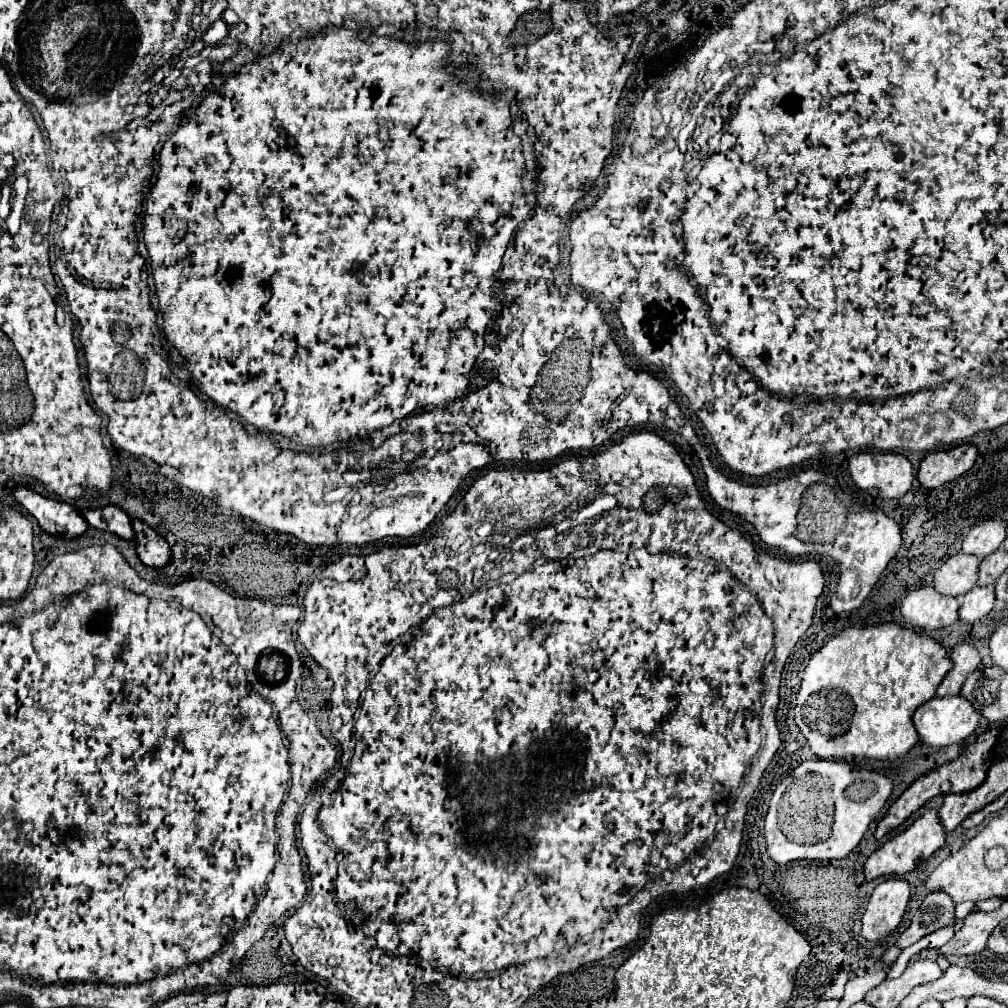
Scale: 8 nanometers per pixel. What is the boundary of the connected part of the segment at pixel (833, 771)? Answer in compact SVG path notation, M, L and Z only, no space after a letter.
M829 760L801 762L771 796L765 818L767 854L777 864L845 858L861 842L891 790L893 782L871 770L853 770L845 762Z

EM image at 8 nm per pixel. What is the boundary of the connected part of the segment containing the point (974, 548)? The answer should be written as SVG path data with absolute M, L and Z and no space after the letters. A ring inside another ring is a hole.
M985 520L977 524L963 540L963 552L973 554L979 560L997 552L1007 536L1007 526L1001 520Z

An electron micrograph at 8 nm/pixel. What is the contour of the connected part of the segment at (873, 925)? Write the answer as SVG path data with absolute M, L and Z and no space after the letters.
M899 878L881 882L867 904L863 914L861 934L869 942L879 942L887 938L901 922L909 902L909 884Z

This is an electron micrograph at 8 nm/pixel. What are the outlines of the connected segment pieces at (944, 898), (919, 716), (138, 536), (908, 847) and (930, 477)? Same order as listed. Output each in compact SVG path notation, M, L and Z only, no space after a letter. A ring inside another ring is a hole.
M935 890L929 892L923 900L923 904L919 906L919 910L915 912L911 926L899 936L897 944L901 948L907 948L911 944L915 944L917 940L921 940L923 936L951 926L955 922L955 902L953 898L943 892L943 890Z
M949 696L949 698L931 698L929 702L921 704L913 714L913 724L921 736L921 740L933 748L945 748L951 744L961 744L967 740L979 726L981 712L977 712L969 700L963 696Z
M133 520L135 530L135 546L137 554L147 566L165 566L169 562L169 544L161 534L157 534L151 526L147 526L141 520Z
M929 810L925 812L913 826L909 826L905 832L901 832L899 836L887 840L881 848L877 848L865 862L863 866L863 874L865 874L865 880L875 880L875 878L881 878L881 876L903 876L911 870L915 870L917 862L923 858L923 856L931 856L935 850L939 850L941 846L945 844L945 830L939 822L939 816L937 816L937 810Z
M959 444L949 452L927 454L919 466L917 480L927 490L941 488L943 484L953 482L955 478L971 470L975 458L977 458L977 448L973 444Z

